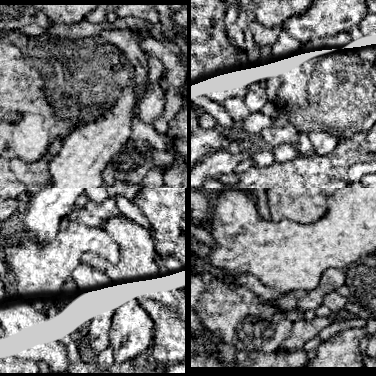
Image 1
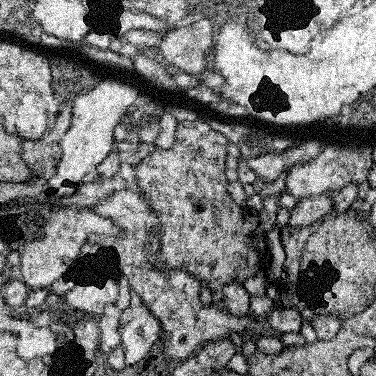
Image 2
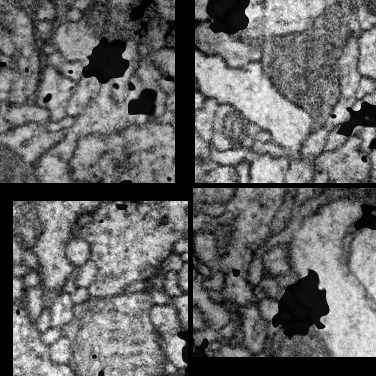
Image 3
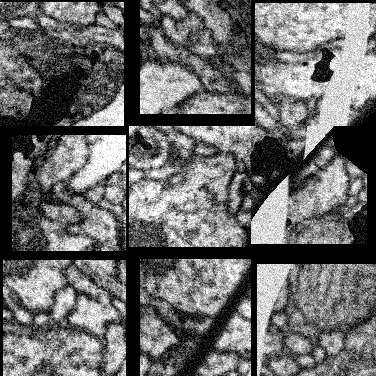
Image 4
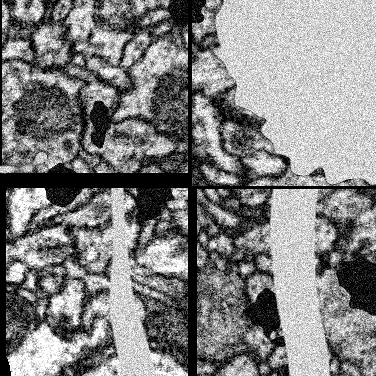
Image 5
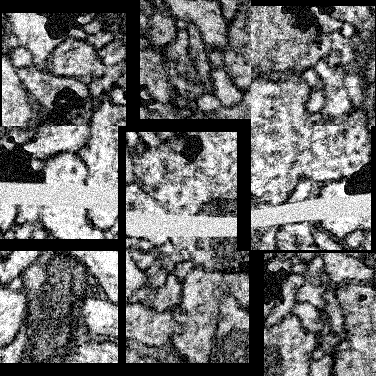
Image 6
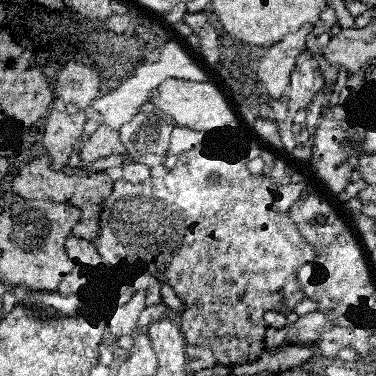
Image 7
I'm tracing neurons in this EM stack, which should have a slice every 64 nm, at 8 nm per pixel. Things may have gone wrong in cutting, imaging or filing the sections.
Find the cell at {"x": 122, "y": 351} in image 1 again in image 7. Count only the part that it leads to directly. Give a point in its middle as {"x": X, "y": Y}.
{"x": 145, "y": 282}

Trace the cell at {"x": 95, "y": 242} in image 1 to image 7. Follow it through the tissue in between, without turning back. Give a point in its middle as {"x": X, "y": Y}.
{"x": 33, "y": 233}

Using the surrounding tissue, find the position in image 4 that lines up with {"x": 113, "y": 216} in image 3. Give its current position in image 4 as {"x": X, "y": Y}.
{"x": 209, "y": 291}

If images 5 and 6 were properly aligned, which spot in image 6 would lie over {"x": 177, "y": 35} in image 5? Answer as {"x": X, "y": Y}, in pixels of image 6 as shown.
{"x": 317, "y": 359}

